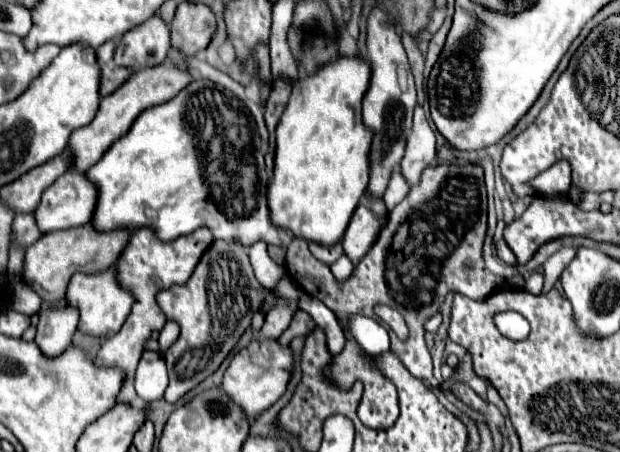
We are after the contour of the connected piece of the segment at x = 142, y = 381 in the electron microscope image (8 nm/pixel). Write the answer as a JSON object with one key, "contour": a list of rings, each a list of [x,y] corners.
{"contour":[[[144,352],[134,376],[134,390],[144,402],[154,402],[164,396],[168,372],[164,358],[158,352]]]}

